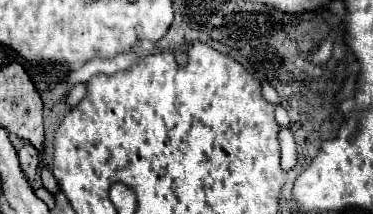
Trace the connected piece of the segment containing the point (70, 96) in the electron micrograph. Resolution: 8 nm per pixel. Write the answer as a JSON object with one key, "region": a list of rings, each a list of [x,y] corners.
{"region":[[[81,83],[81,85],[75,85],[75,87],[71,87],[71,91],[63,97],[63,101],[67,103],[67,105],[77,105],[81,99],[83,99],[83,91],[85,91],[85,85]]]}

